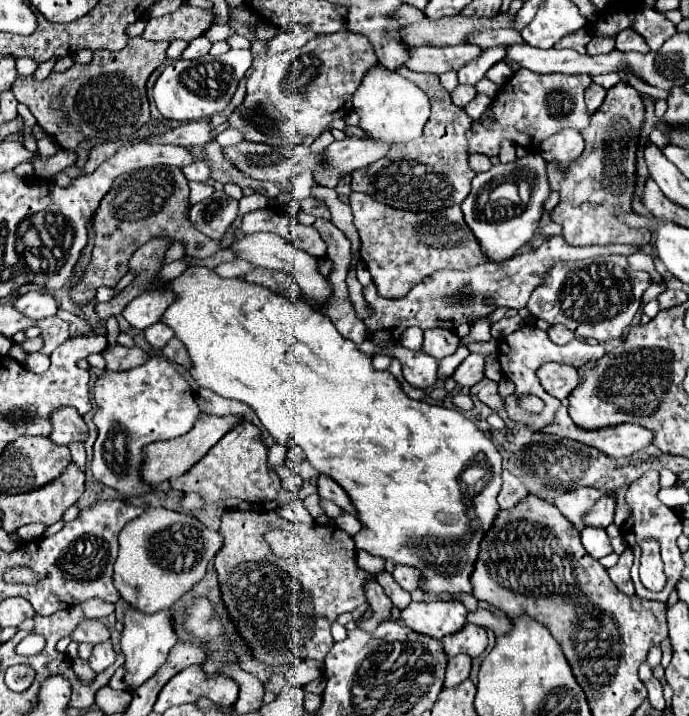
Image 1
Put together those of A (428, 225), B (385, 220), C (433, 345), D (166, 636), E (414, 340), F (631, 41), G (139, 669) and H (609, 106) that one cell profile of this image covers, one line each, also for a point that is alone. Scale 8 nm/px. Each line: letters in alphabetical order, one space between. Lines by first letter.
A B
C
D G
E
F
H

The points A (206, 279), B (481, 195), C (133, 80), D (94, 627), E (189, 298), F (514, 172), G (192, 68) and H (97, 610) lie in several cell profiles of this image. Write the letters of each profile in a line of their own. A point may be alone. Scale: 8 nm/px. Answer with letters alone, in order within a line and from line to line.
A E
B F
C
D
G
H

